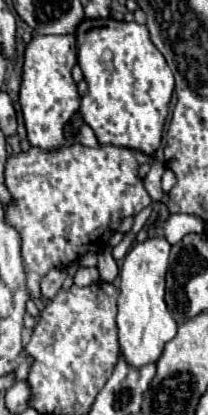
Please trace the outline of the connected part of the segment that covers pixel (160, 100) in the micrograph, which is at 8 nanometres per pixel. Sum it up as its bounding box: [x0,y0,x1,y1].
[76,19,174,155]

